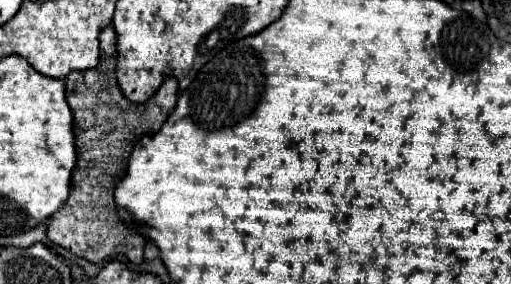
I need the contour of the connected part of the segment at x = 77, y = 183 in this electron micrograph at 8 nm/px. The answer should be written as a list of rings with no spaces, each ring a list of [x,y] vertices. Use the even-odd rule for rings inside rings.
[[[107,26],[99,34],[99,64],[93,70],[73,72],[65,78],[65,96],[73,112],[73,134],[77,164],[71,174],[71,194],[55,216],[47,220],[47,238],[89,262],[105,262],[111,256],[125,256],[131,264],[143,262],[145,240],[131,226],[123,224],[115,212],[113,186],[127,172],[127,160],[133,146],[147,134],[159,132],[177,104],[177,80],[167,78],[159,92],[145,104],[129,102],[115,78],[117,34]]]

